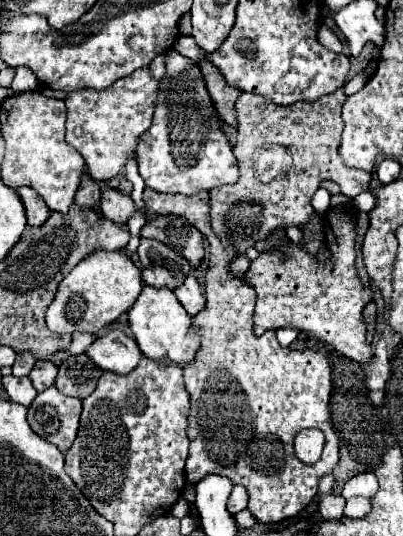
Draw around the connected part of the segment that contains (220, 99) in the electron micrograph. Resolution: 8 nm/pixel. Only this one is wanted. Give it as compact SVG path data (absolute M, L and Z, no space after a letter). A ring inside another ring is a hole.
M202 61L200 63L200 69L204 73L204 79L206 79L206 87L210 91L210 97L220 113L220 117L226 121L226 123L232 125L237 129L237 114L235 110L236 99L240 95L238 89L230 87L224 77L220 75L220 71L208 63L208 61Z

